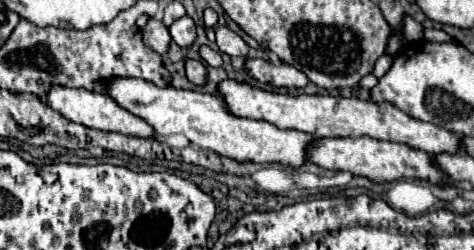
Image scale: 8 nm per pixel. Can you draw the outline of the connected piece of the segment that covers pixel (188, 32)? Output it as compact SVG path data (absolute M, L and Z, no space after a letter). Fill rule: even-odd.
M183 16L173 22L169 34L177 46L189 46L195 40L195 22L189 16Z

